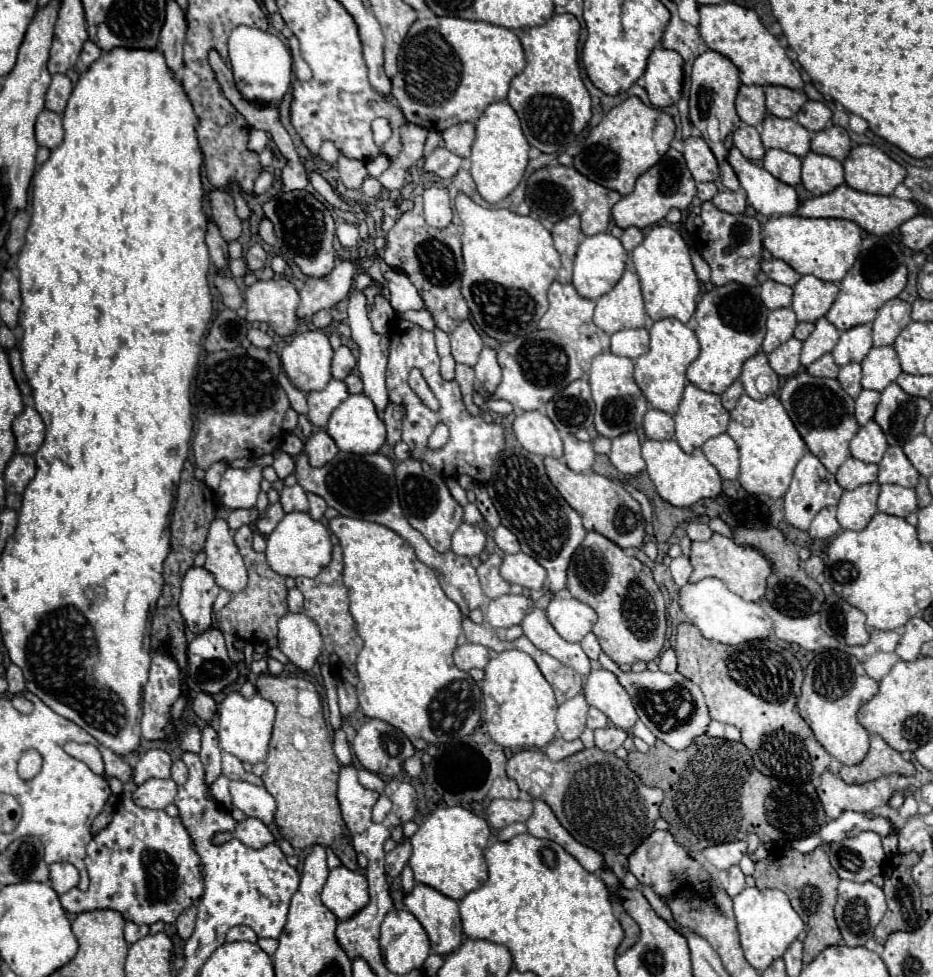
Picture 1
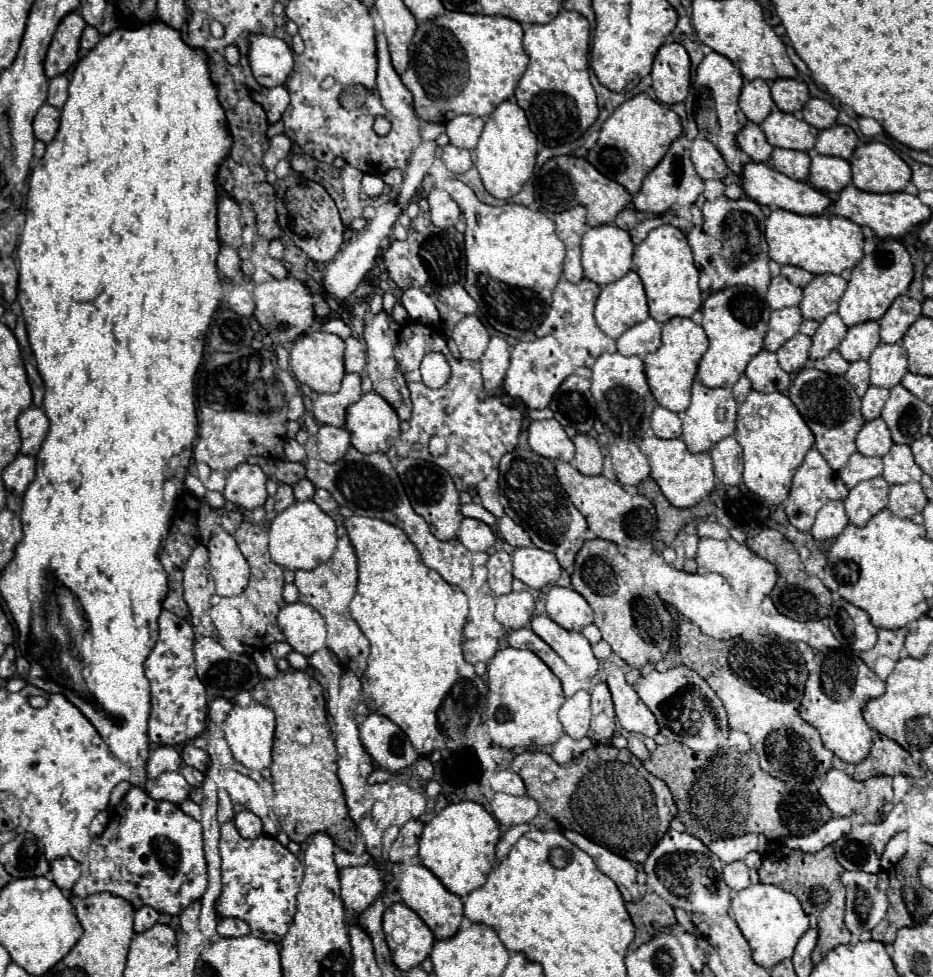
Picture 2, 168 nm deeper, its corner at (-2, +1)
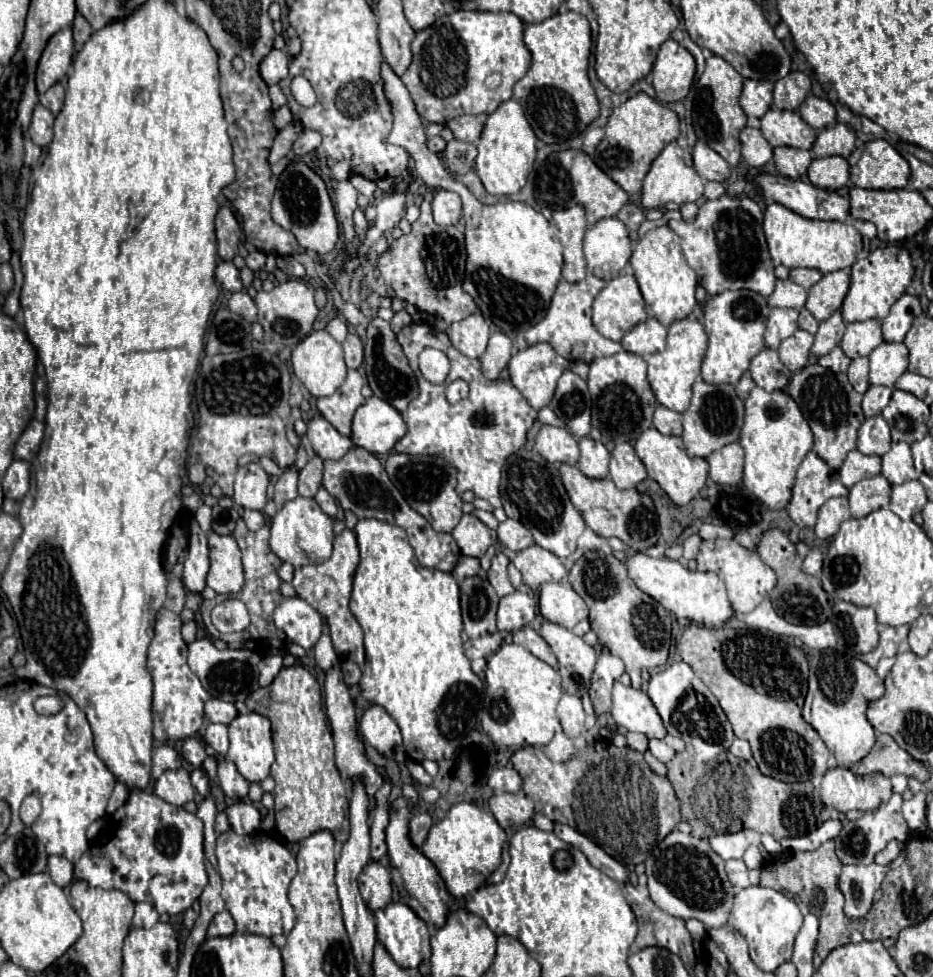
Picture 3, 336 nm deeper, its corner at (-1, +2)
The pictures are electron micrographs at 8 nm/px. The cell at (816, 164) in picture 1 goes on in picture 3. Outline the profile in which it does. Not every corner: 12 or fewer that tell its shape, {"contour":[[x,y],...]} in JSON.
{"contour":[[842,156],[812,160],[808,178],[816,188],[840,190],[848,184]]}

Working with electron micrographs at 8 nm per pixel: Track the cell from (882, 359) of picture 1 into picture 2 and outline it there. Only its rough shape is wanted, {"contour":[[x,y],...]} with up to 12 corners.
{"contour":[[879,343],[869,383],[891,389],[907,373],[901,345]]}

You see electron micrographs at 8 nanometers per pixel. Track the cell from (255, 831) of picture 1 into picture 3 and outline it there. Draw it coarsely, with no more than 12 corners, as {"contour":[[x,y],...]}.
{"contour":[[246,802],[226,808],[236,834],[252,834],[260,828],[260,812]]}

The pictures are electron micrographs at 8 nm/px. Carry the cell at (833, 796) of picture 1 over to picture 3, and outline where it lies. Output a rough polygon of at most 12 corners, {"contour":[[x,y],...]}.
{"contour":[[828,770],[822,802],[844,814],[876,810],[892,784],[884,774]]}

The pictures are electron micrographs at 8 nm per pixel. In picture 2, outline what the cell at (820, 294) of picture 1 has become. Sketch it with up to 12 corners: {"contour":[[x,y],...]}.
{"contour":[[813,275],[799,303],[803,319],[837,311],[847,283],[841,275]]}

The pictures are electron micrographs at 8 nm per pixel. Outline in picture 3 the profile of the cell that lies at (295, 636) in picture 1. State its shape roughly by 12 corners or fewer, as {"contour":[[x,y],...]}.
{"contour":[[284,598],[274,624],[310,650],[322,632],[320,614],[302,598]]}

